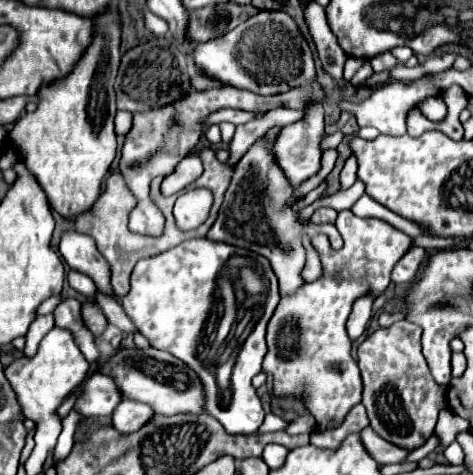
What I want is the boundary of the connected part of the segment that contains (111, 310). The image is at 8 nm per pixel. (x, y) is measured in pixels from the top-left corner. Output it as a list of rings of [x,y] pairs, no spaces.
[[[97,294],[97,300],[99,300],[99,306],[105,312],[109,324],[115,324],[121,332],[129,332],[129,334],[135,334],[137,332],[135,324],[131,322],[131,318],[125,314],[125,310],[121,308],[121,304],[117,300],[111,300],[111,298],[99,296],[99,294]]]

